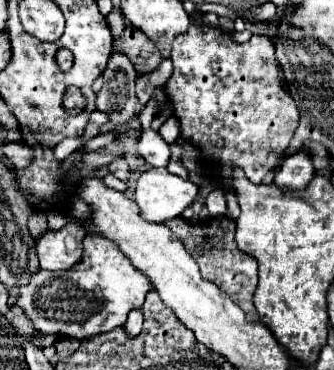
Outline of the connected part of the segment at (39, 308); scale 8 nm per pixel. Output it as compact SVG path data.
M87 234L81 262L67 272L37 270L37 274L29 278L29 286L21 286L17 308L25 312L39 334L59 334L83 340L123 326L129 310L143 306L149 290L149 278L137 270L113 242Z

